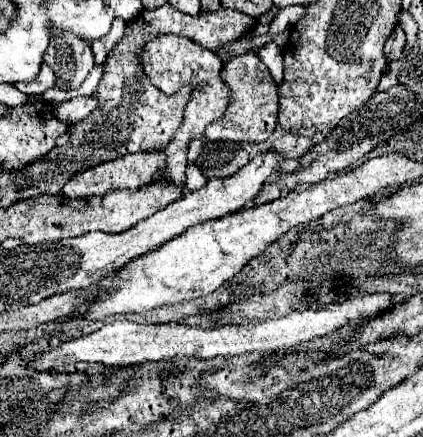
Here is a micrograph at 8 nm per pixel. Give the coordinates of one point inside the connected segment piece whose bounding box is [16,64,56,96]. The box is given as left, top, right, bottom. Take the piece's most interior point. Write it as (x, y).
(46, 79)

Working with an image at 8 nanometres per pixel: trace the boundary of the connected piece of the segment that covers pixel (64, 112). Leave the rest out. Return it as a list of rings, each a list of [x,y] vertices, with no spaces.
[[[78,96],[78,98],[72,98],[68,102],[56,104],[52,110],[60,122],[64,122],[66,126],[72,126],[72,124],[84,120],[90,112],[94,112],[96,106],[97,101],[94,96]]]

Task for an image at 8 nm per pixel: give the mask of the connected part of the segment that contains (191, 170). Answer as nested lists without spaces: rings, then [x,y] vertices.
[[[196,164],[186,166],[186,188],[188,190],[200,190],[206,186],[206,182],[208,182],[208,178],[204,176],[202,168],[198,168]]]

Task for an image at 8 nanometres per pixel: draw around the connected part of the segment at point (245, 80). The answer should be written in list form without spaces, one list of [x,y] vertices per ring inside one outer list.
[[[242,54],[232,58],[222,68],[222,80],[230,90],[230,102],[226,112],[206,126],[204,136],[208,140],[232,140],[232,142],[264,142],[272,136],[278,124],[278,88],[256,54]]]

